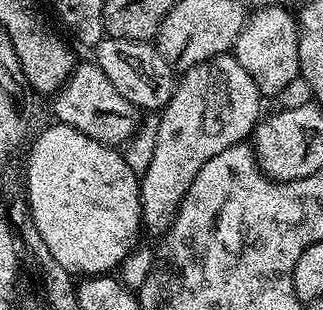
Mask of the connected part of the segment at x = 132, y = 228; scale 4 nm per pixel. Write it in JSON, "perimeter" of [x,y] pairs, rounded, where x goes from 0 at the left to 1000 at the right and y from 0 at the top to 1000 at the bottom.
{"perimeter":[[[161,397],[87,471],[90,510],[77,519],[77,571],[71,558],[71,594],[77,632],[90,639],[90,677],[108,706],[108,732],[121,732],[121,758],[133,758],[133,784],[146,784],[146,810],[170,823],[170,848],[195,858],[214,884],[241,887],[337,887],[372,858],[375,845],[412,813],[427,787],[424,761],[443,752],[443,716],[437,710],[437,587],[430,565],[393,539],[384,503],[353,471],[322,468],[269,435],[257,423],[223,416],[217,403]]]}

